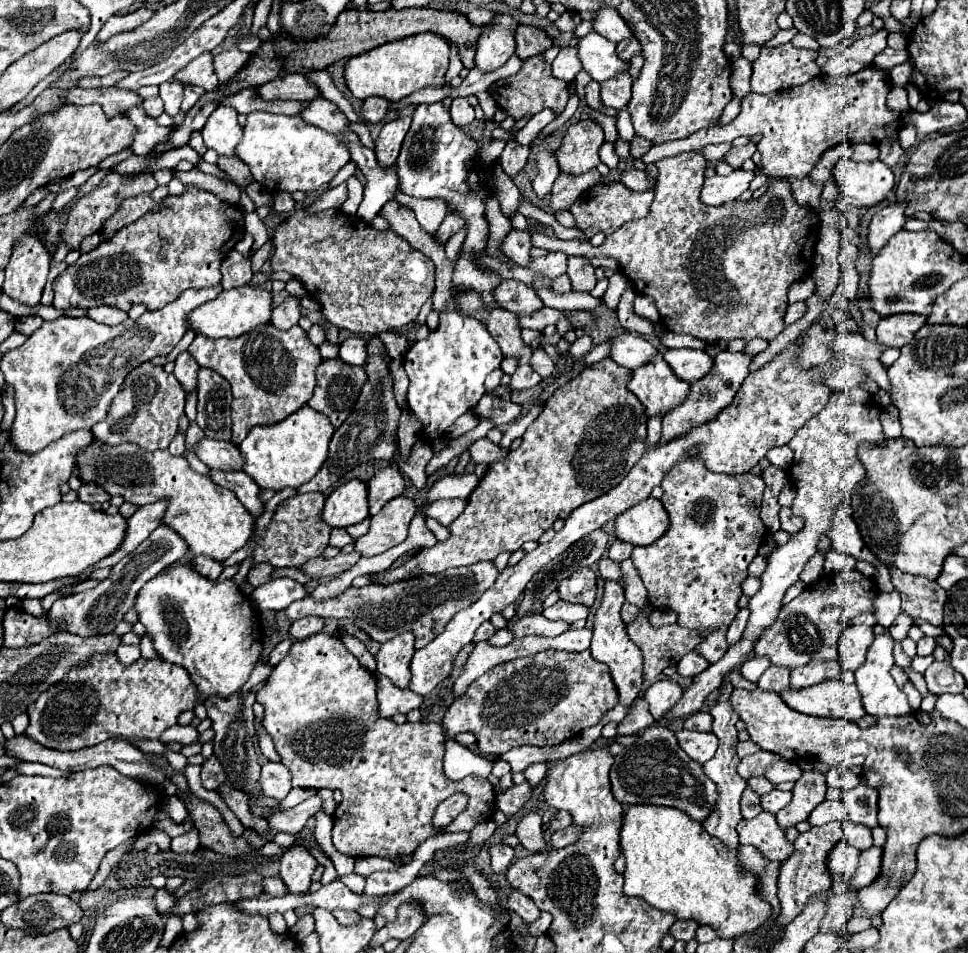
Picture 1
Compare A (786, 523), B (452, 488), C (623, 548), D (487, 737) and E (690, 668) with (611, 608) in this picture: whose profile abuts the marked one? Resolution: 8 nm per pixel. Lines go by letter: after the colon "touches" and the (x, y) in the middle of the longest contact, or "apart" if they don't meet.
A: apart
B: apart
C: apart
D: touches (609, 672)
E: apart

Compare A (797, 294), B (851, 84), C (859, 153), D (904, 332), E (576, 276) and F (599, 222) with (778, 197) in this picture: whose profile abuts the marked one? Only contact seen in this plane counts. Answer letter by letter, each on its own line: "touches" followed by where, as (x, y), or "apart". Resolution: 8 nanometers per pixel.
A: touches (792, 284)
B: touches (677, 154)
C: apart
D: apart
E: touches (578, 255)
F: touches (635, 218)

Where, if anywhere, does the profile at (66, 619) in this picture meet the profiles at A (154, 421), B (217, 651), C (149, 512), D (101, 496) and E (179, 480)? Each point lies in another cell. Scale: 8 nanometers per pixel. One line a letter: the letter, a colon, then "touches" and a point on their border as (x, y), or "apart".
A: apart
B: touches (145, 583)
C: touches (137, 546)
D: apart
E: touches (177, 534)

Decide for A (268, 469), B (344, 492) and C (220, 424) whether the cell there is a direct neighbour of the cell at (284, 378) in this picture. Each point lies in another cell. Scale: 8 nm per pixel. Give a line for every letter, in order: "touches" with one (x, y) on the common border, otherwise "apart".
A: touches (272, 423)
B: apart
C: touches (231, 396)

